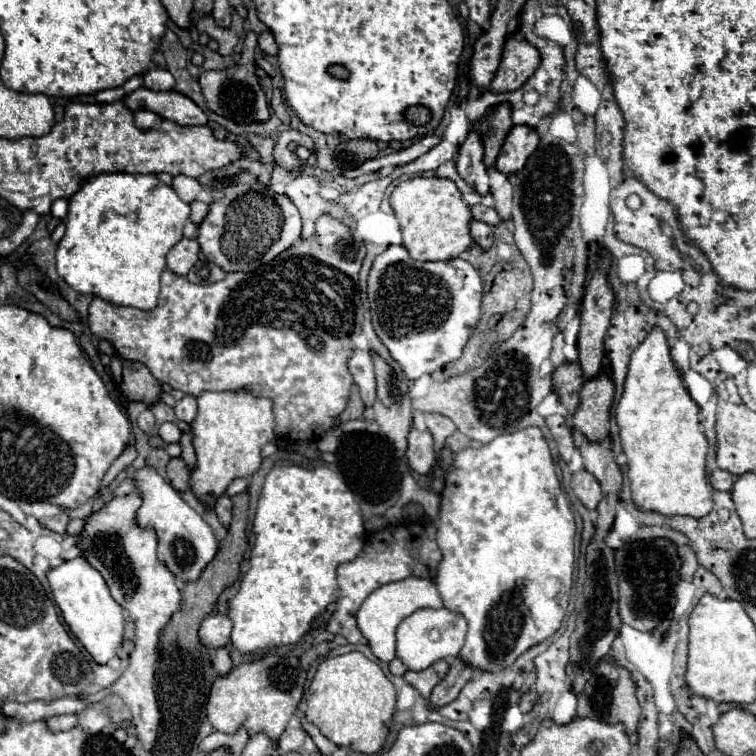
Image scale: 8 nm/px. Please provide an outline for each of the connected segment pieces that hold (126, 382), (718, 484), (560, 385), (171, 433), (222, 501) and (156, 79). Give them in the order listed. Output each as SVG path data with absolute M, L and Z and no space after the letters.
M122 360L122 392L128 400L138 400L154 404L160 398L160 382L150 374L150 370L132 360Z
M716 468L716 470L710 474L710 484L712 484L716 490L730 490L730 488L734 486L734 474Z
M578 362L558 366L552 374L552 388L558 394L564 408L568 410L568 414L574 414L578 408L578 394L582 384L584 380L582 380L582 370Z
M164 422L160 428L158 428L158 434L160 434L160 438L166 442L166 444L170 444L170 442L178 442L180 440L180 428L174 424L174 422Z
M228 496L216 498L216 502L214 502L214 512L216 512L216 516L220 518L220 522L222 522L224 526L228 526L230 520L232 520L232 502L230 502L230 498L228 498Z
M152 68L144 74L144 86L150 90L156 90L156 92L172 90L174 88L174 76L164 68Z

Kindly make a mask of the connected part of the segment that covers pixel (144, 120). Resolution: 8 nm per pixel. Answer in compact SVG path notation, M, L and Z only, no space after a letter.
M138 110L138 128L158 128L160 126L160 116L154 114L154 112L148 112L148 110Z

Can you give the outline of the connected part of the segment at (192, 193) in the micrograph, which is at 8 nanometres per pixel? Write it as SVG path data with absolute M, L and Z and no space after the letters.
M174 176L174 182L172 182L172 188L174 188L174 192L186 202L186 204L190 204L190 202L194 202L196 200L196 196L198 196L198 192L202 190L202 186L200 186L200 182L196 180L196 178L190 178L190 176Z

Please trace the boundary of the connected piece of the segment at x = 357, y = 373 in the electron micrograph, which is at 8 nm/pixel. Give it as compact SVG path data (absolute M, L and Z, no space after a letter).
M356 350L354 356L348 362L350 374L354 378L354 382L360 388L360 396L366 408L372 406L374 398L376 398L376 380L374 380L374 364L372 358L366 350Z

